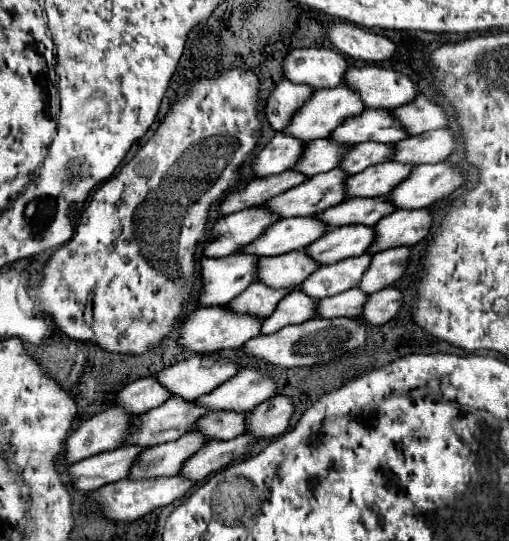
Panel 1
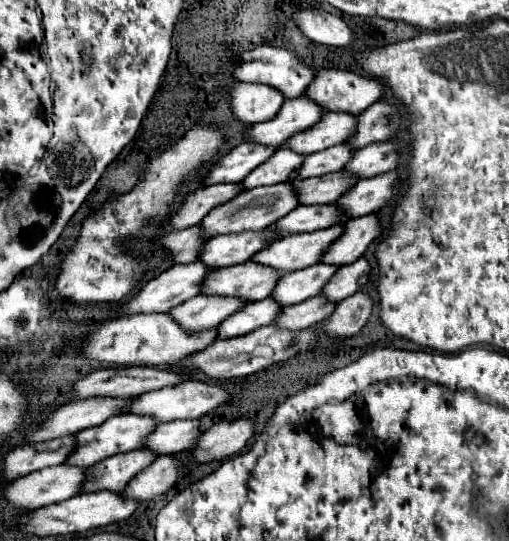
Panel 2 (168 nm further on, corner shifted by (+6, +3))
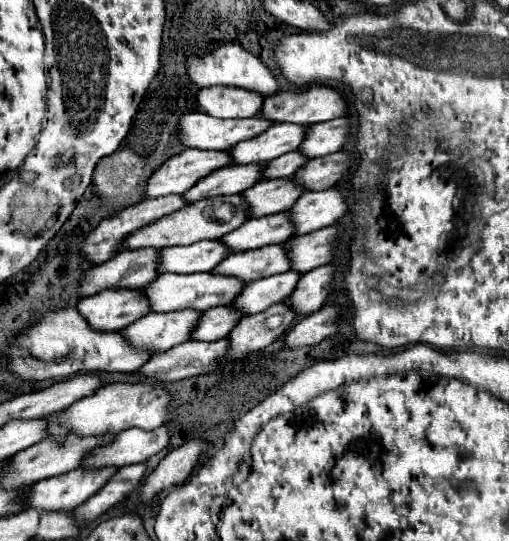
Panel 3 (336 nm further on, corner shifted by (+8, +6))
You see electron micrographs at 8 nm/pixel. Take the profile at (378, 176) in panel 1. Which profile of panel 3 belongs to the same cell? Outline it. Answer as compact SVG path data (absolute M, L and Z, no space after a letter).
M292 177L272 179L272 181L260 181L254 187L246 189L242 195L250 205L250 217L266 217L274 213L288 211L292 207L292 201L306 193L292 181Z

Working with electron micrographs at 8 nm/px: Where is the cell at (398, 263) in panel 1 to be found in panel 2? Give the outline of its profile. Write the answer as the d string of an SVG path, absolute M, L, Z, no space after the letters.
M360 258L352 264L340 266L334 272L334 276L324 284L322 296L334 304L344 300L346 296L352 296L368 280L368 272L370 272L370 266L364 258Z

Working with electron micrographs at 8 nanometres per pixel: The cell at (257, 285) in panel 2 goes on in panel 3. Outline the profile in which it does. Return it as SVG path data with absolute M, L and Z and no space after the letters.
M164 273L150 285L146 285L146 295L150 299L150 309L156 313L168 313L178 309L212 309L218 305L230 305L232 297L244 289L244 281L236 281L234 277L216 277L214 273L194 273L194 275L172 275Z

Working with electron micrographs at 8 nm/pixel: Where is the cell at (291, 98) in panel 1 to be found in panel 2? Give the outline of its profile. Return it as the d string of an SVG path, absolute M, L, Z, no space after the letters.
M236 84L228 96L234 118L246 124L270 120L282 102L282 96L278 96L274 88L266 88L266 84Z

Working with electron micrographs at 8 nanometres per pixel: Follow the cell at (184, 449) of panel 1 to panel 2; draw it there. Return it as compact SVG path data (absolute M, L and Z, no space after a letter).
M130 450L100 460L98 464L86 470L86 482L82 484L80 492L98 492L98 490L122 492L126 484L154 458L156 454L150 450Z

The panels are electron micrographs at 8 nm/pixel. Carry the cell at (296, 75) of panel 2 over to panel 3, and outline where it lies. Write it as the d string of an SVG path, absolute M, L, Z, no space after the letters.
M224 45L206 57L188 59L188 75L190 75L192 83L196 83L198 87L230 85L230 87L242 87L242 89L258 91L264 97L278 93L278 89L280 89L280 83L276 81L274 73L260 61L260 57L252 55L250 51L242 49L240 45Z

